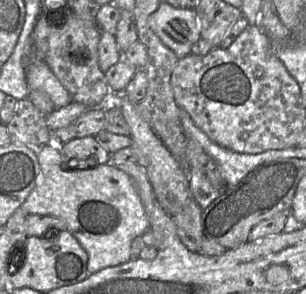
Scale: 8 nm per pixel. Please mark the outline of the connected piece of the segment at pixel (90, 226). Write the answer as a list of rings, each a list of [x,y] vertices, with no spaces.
[[[55,138],[52,142],[37,149],[37,158],[40,172],[37,184],[27,199],[20,206],[26,214],[40,214],[53,216],[65,223],[73,236],[88,254],[87,272],[89,275],[107,267],[117,266],[128,262],[131,257],[131,243],[136,237],[141,237],[150,228],[150,222],[144,206],[130,177],[117,169],[112,163],[98,165],[92,163],[90,158],[87,163],[76,165],[64,162],[61,152],[61,142]]]

